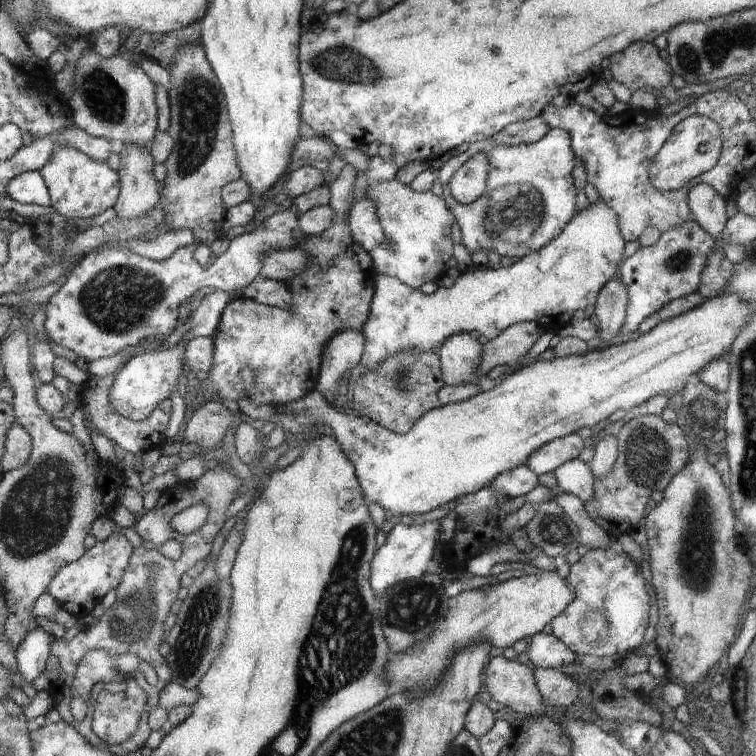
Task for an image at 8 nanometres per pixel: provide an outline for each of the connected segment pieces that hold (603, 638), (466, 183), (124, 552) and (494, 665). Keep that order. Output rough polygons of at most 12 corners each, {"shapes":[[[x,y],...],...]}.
{"shapes":[[[582,549],[552,620],[568,650],[642,646],[650,595],[624,551]],[[472,156],[452,176],[454,198],[469,205],[486,192],[490,161]],[[117,526],[47,593],[77,619],[120,586],[133,546]],[[502,655],[483,673],[492,700],[522,716],[546,710],[534,672]]]}

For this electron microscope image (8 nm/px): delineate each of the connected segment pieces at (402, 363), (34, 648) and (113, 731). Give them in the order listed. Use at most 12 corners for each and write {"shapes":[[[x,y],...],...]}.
{"shapes":[[[437,351],[364,372],[352,406],[396,434],[441,407]],[[42,626],[17,646],[19,674],[32,684],[55,638]],[[101,691],[92,730],[104,744],[124,744],[138,730],[147,694]]]}

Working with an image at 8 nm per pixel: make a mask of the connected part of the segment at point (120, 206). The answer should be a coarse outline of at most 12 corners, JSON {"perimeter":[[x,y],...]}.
{"perimeter":[[113,141],[120,156],[117,216],[136,220],[161,195],[148,148]]}

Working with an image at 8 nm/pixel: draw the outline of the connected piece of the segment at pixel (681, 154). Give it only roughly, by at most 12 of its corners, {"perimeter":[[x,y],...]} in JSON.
{"perimeter":[[687,119],[650,164],[652,186],[680,190],[712,170],[722,130]]}

